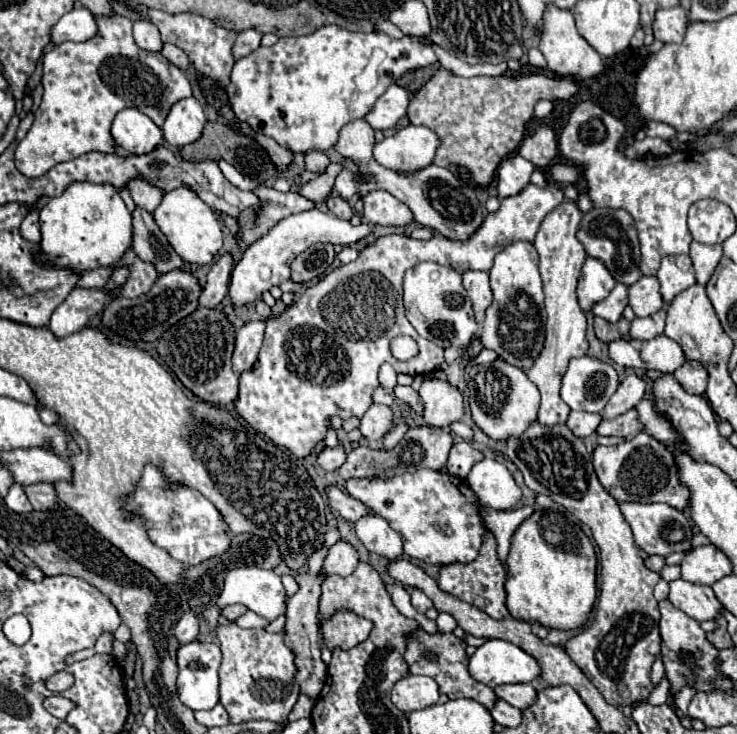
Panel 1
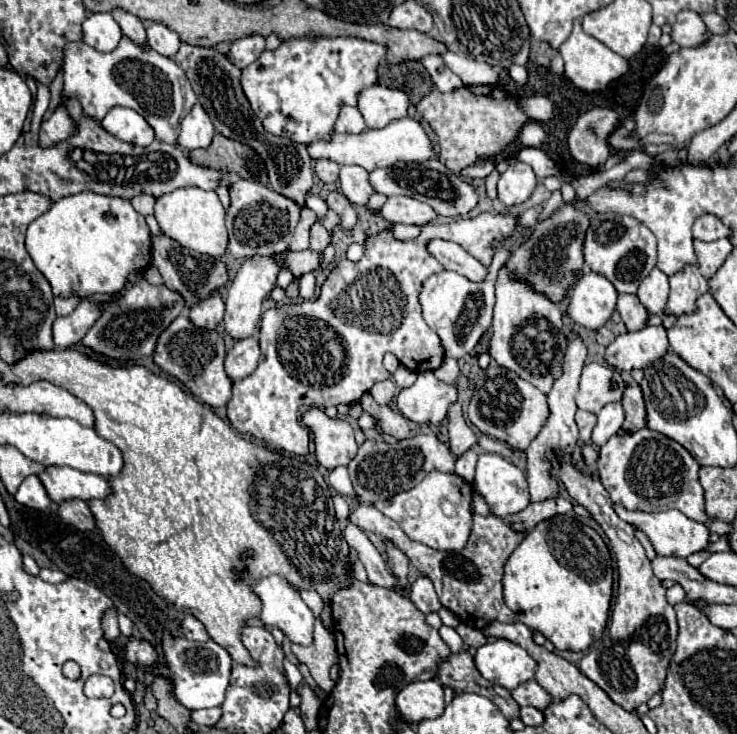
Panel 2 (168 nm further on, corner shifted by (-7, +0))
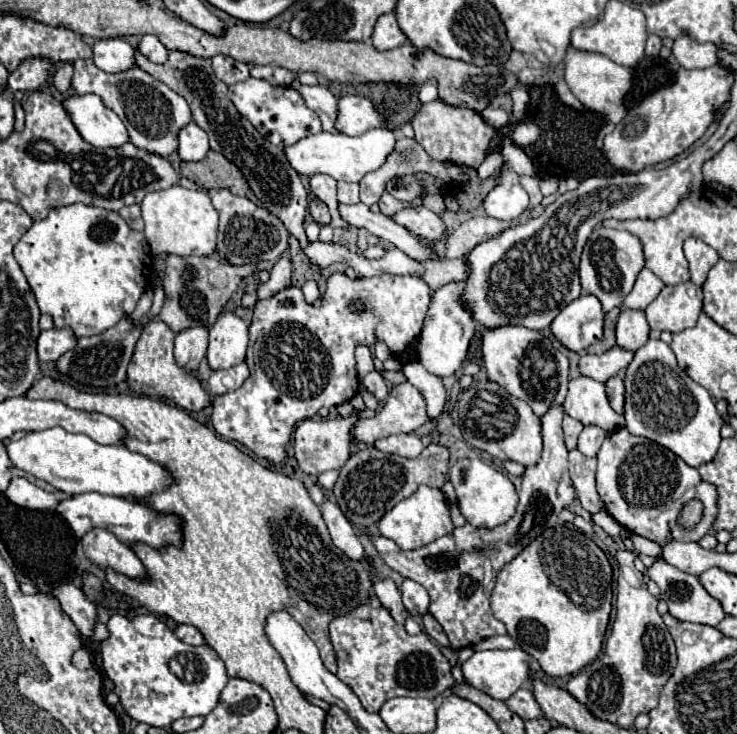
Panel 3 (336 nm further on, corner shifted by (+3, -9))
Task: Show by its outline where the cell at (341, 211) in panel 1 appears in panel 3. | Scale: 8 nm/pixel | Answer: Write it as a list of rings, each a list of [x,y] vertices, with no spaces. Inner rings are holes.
[[[312,199],[308,207],[310,207],[310,215],[314,217],[316,223],[320,223],[320,225],[328,225],[330,223],[330,211],[328,211],[328,207],[326,207],[324,201]]]

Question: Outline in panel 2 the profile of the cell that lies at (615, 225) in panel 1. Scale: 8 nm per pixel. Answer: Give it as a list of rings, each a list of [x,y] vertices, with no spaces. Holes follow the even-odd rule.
[[[592,214],[584,238],[584,262],[590,270],[606,276],[624,294],[636,294],[640,282],[656,266],[656,238],[636,218],[626,214]]]

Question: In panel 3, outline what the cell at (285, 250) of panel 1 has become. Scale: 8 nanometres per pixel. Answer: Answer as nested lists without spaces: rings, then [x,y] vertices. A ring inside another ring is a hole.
[[[224,311],[210,329],[208,341],[208,365],[210,369],[230,369],[244,361],[248,345],[248,325],[236,317],[234,311]]]

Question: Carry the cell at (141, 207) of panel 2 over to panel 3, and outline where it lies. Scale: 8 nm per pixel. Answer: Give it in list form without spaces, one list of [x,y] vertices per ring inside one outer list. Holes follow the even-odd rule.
[[[128,205],[128,207],[122,207],[118,211],[118,215],[136,231],[142,231],[144,229],[144,221],[140,217],[140,205]]]

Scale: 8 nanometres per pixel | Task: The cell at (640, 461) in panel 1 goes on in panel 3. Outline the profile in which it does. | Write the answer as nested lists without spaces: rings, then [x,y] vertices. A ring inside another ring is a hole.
[[[624,427],[610,433],[598,451],[596,487],[598,495],[604,501],[606,511],[620,525],[656,543],[698,541],[712,529],[712,523],[716,521],[718,515],[716,485],[702,481],[698,469],[690,467],[670,449],[646,437],[636,437]],[[690,499],[700,499],[704,503],[704,517],[694,529],[686,531],[676,525],[676,519],[678,513],[682,511],[682,505]]]

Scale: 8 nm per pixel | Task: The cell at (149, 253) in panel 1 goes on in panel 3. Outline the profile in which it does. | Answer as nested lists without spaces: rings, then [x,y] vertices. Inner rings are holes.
[[[170,255],[166,259],[166,273],[164,273],[164,293],[166,301],[160,313],[160,319],[176,333],[188,327],[212,327],[224,307],[230,301],[230,295],[238,289],[242,273],[238,267],[216,261],[212,257],[176,257]]]

